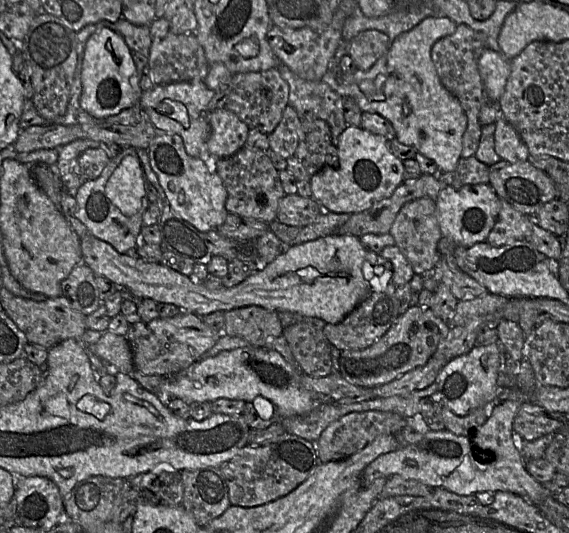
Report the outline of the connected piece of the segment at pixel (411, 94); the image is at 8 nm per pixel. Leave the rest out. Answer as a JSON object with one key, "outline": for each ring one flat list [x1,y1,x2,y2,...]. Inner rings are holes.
{"outline":[[427,17,423,21,421,21,415,28,406,33,403,33,402,35,398,36,395,40,393,40,390,43,388,51,370,69,368,70,356,69,351,75,343,75,342,77,339,77,338,71,334,73,333,70,329,70,321,81,327,83,343,98,353,99,363,112,376,113,387,119,394,129,395,132,394,139,398,140,402,144,412,146,413,148,416,149,418,153,421,153,424,156,433,160,436,163,439,172,454,171,461,158,462,141,467,126,467,118,458,100,441,83,431,58,431,50,433,45,439,39,452,35,455,32,456,28,457,24,448,17]]}

